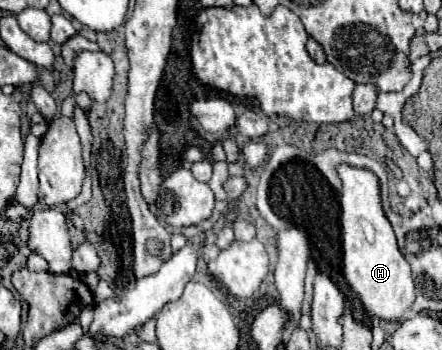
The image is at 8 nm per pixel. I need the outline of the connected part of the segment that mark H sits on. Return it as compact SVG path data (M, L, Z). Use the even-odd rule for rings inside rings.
M337 166L343 180L341 192L341 234L345 279L359 296L363 312L369 318L401 322L403 314L415 302L415 284L403 254L399 252L393 228L381 210L377 176L363 168Z

